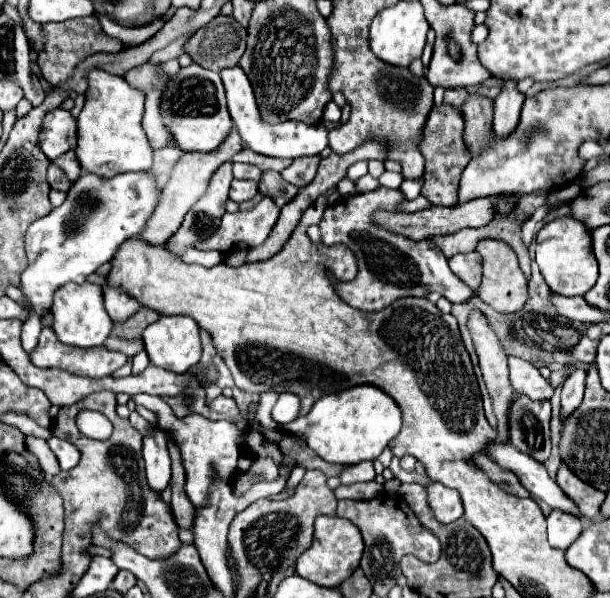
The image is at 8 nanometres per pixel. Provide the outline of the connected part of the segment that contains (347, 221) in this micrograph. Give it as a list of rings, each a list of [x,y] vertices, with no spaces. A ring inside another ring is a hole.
[[[379,187],[367,193],[355,193],[341,197],[335,205],[327,207],[319,223],[323,243],[347,245],[359,263],[359,273],[353,281],[337,281],[333,275],[331,285],[335,293],[351,307],[361,311],[381,311],[393,301],[403,297],[427,297],[431,291],[439,291],[451,303],[467,301],[473,291],[453,275],[447,257],[437,249],[433,237],[413,241],[405,235],[387,231],[375,223],[375,211],[397,211],[397,207],[407,201],[401,189]]]

